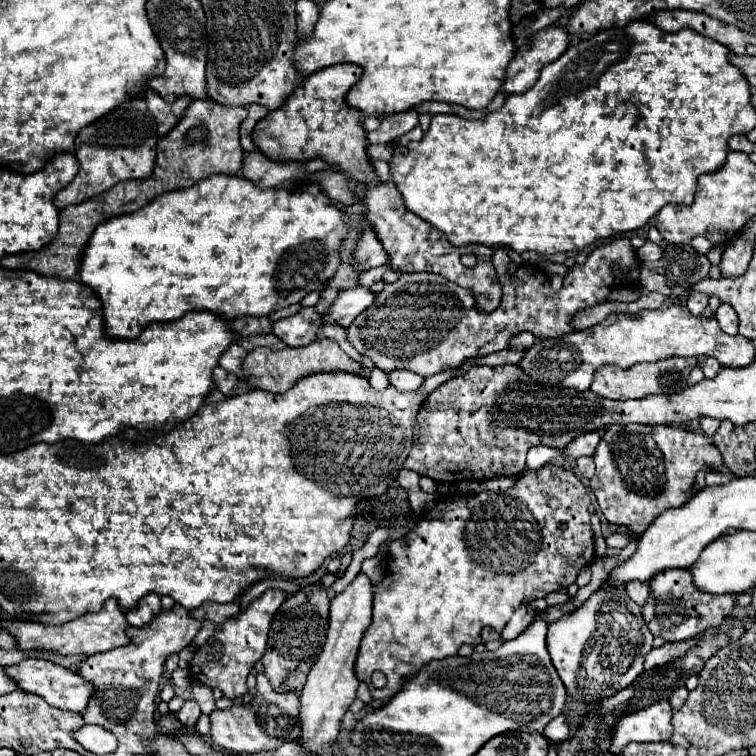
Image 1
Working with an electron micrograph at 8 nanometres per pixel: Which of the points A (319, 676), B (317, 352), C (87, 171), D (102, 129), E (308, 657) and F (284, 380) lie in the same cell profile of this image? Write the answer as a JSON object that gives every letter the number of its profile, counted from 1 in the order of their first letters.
{"A":1,"B":2,"C":3,"D":3,"E":4,"F":2}

